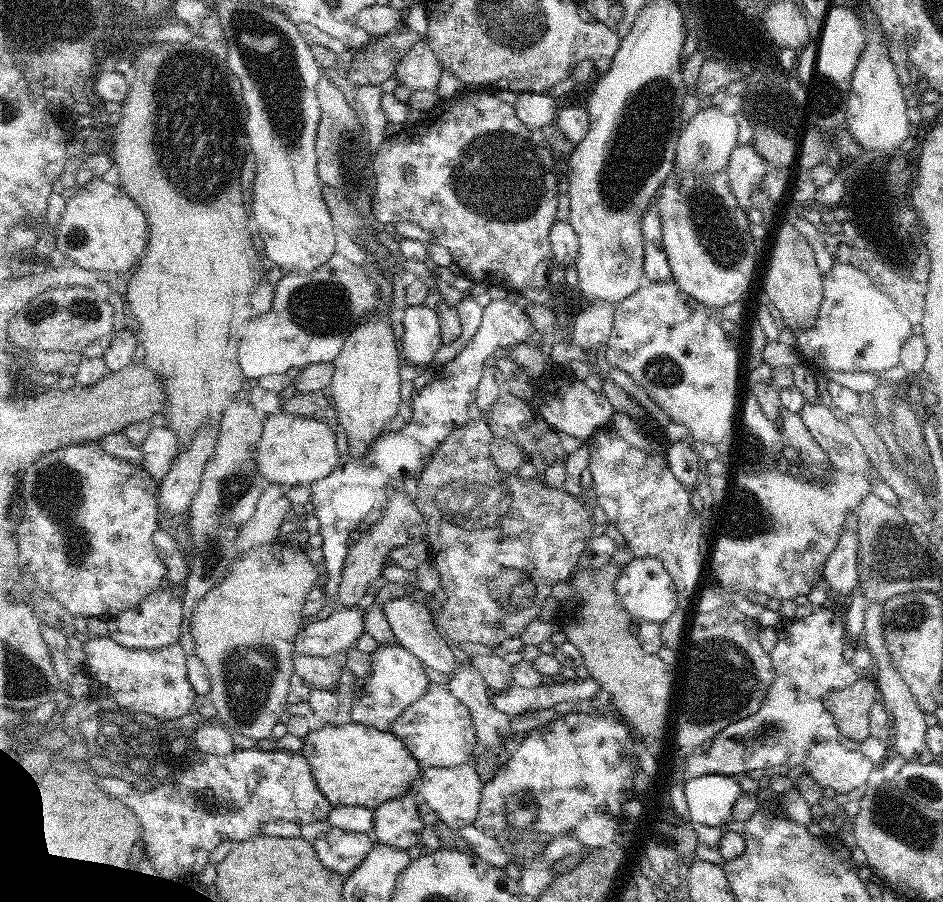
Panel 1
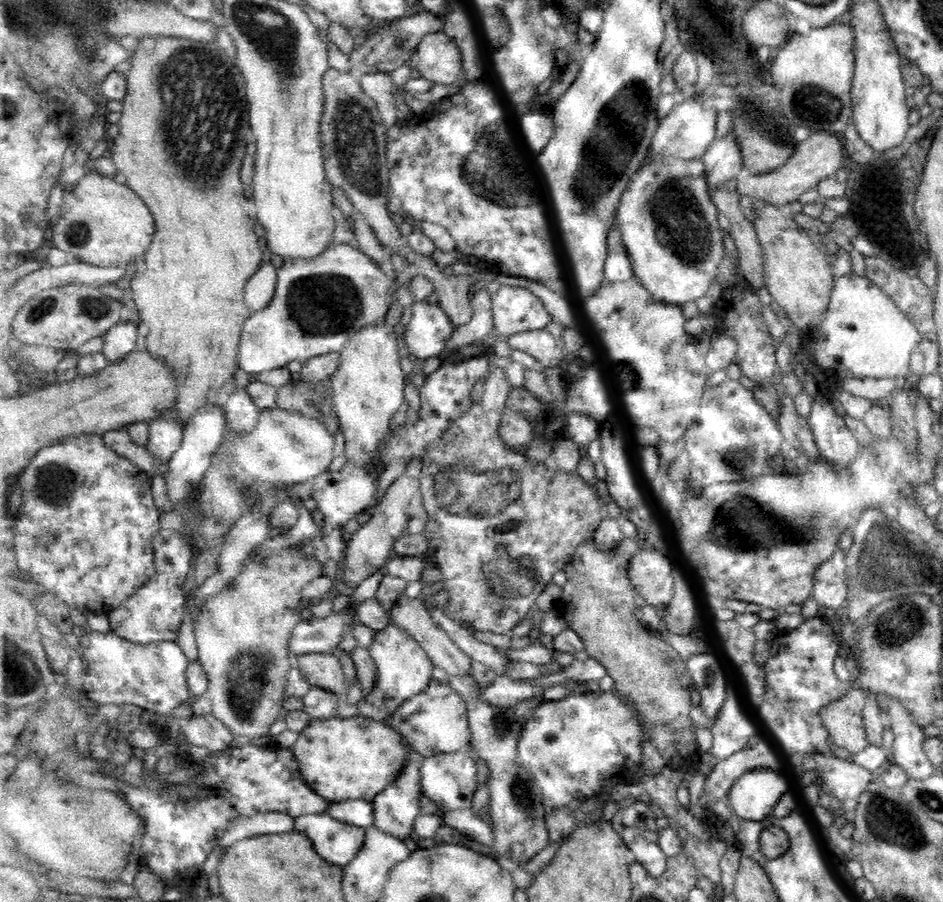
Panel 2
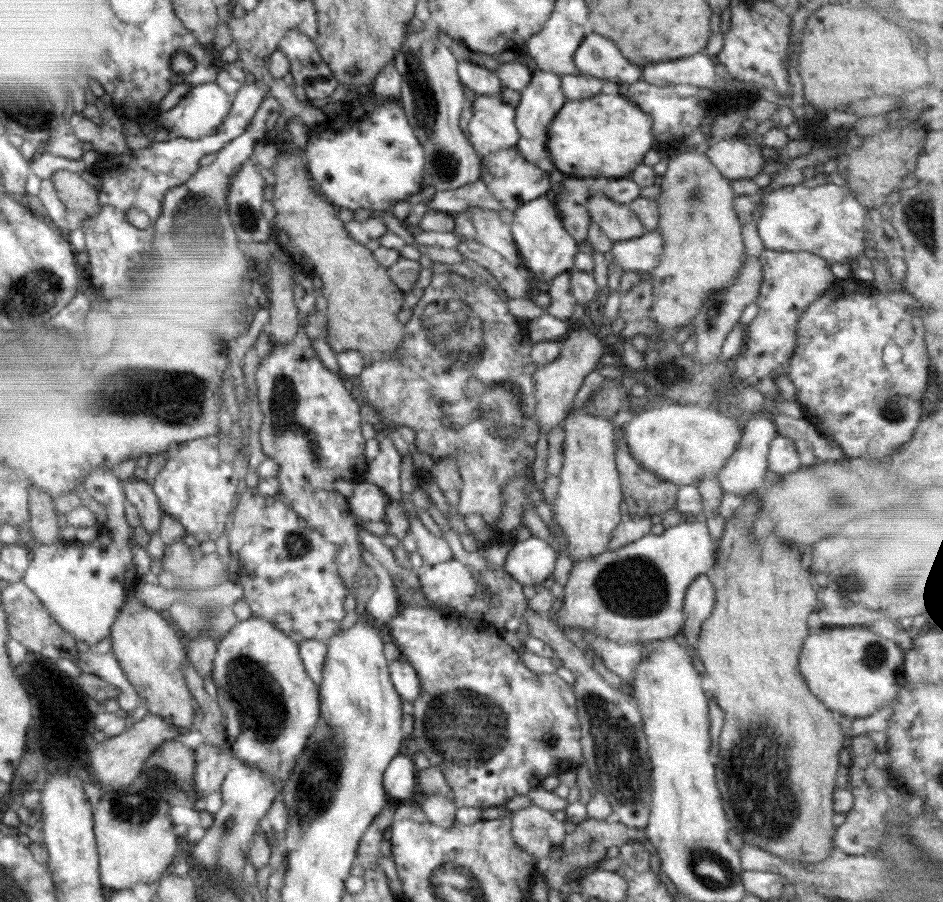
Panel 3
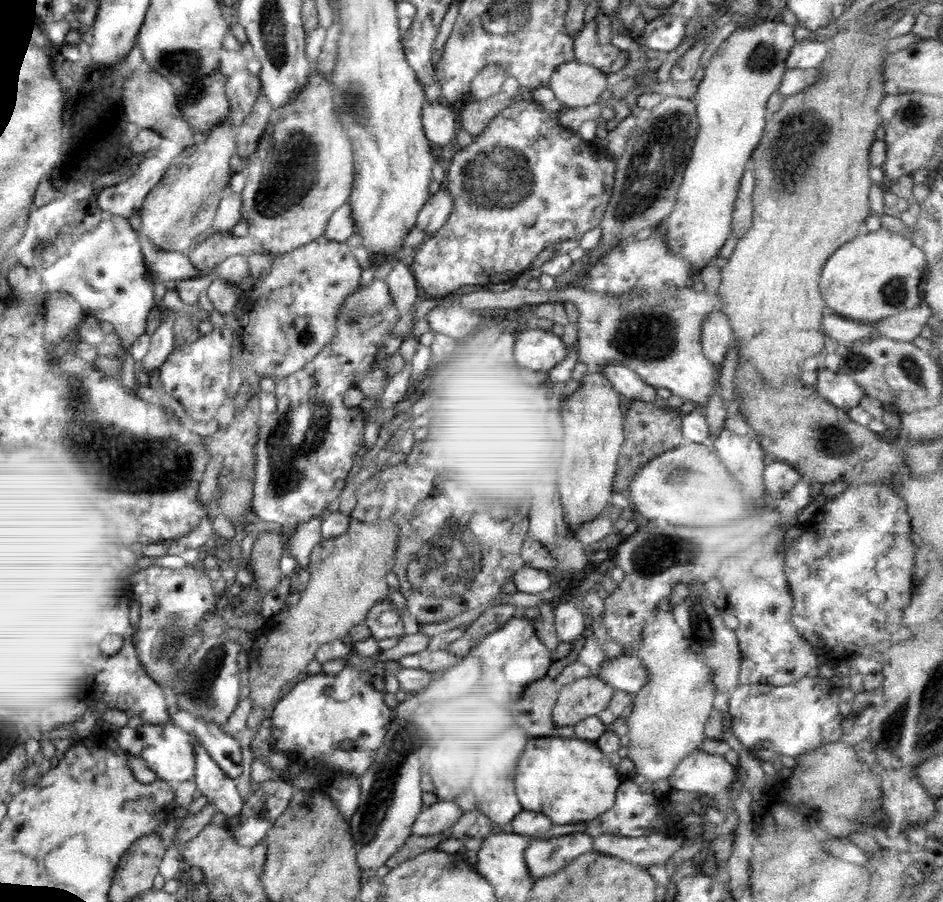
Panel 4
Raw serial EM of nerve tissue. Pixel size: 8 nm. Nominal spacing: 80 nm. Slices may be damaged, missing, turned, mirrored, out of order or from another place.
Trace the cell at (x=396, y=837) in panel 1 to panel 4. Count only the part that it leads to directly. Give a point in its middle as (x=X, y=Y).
(x=490, y=784)

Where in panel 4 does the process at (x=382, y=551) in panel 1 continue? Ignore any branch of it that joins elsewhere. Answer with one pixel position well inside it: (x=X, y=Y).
(x=543, y=522)

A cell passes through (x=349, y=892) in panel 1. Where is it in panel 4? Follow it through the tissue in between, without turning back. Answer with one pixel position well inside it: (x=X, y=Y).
(x=499, y=860)

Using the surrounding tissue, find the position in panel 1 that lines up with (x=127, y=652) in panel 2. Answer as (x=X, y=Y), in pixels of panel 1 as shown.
(x=128, y=654)

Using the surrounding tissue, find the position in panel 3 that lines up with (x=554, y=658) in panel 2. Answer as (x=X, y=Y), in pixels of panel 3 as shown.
(x=399, y=238)

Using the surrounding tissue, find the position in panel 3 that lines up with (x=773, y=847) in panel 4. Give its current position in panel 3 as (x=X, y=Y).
(x=819, y=94)

